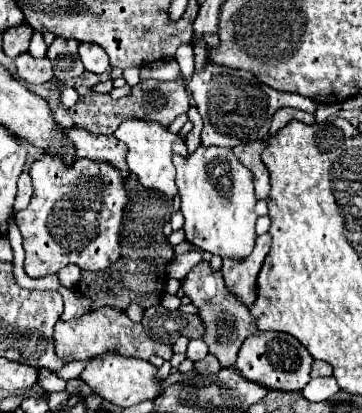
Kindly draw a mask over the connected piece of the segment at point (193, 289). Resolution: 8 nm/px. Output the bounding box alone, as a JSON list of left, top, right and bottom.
[183,262,257,368]

